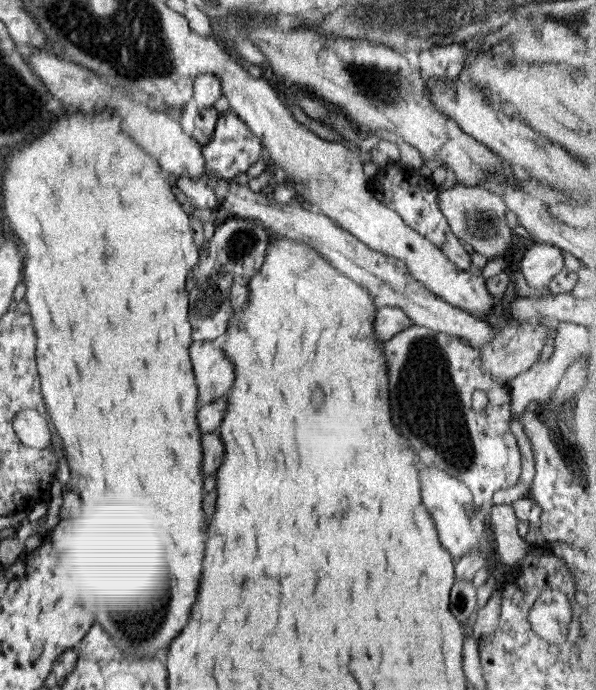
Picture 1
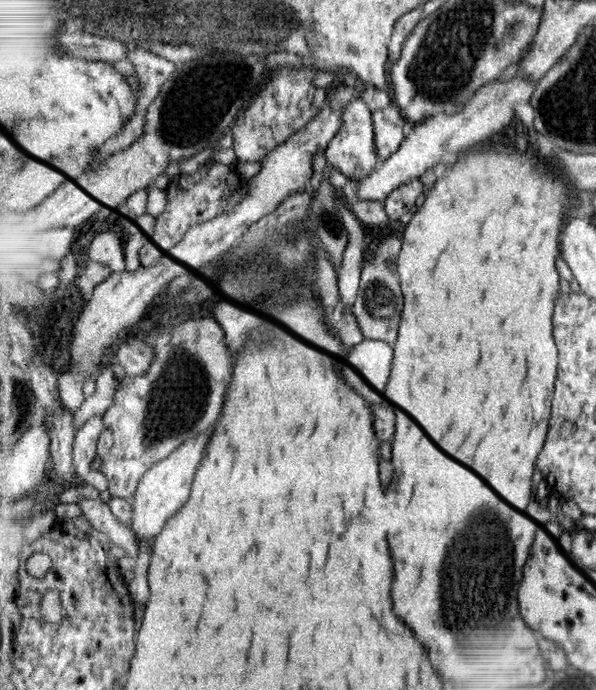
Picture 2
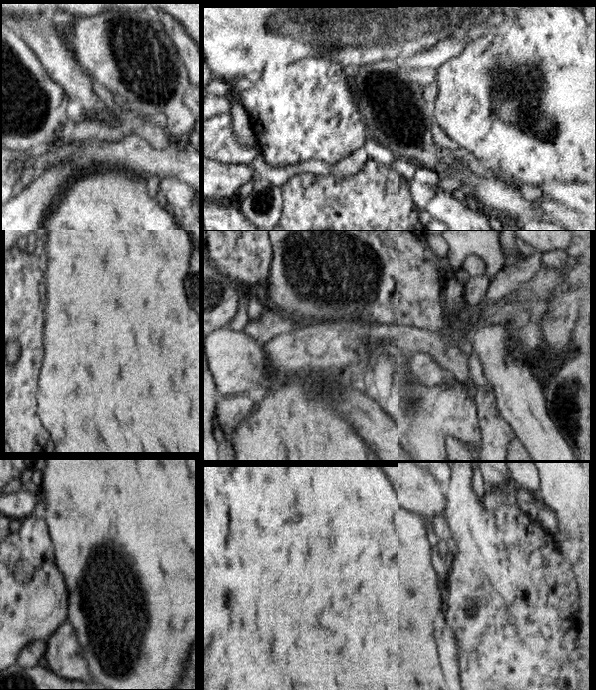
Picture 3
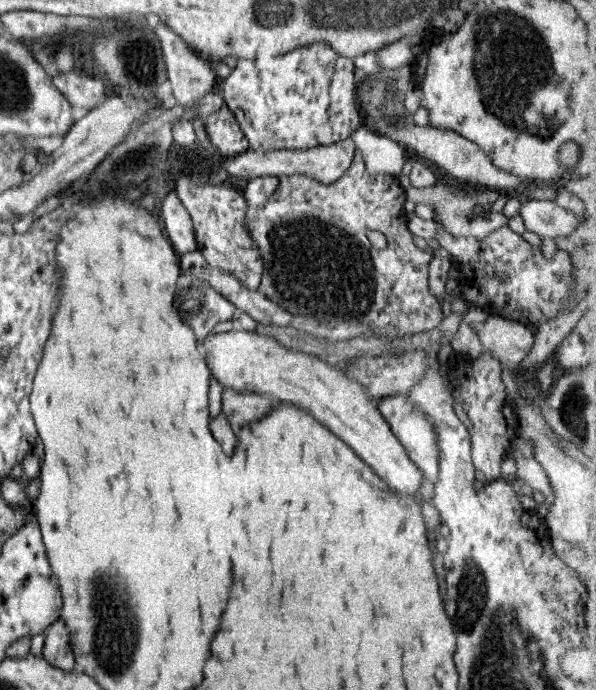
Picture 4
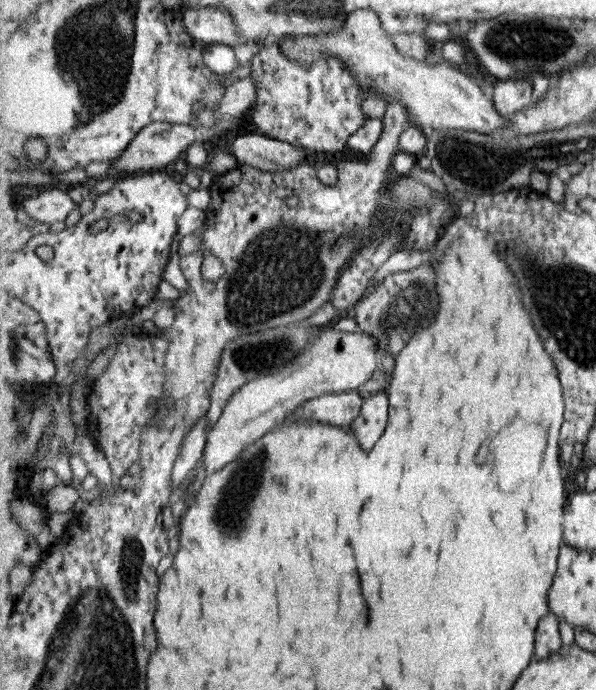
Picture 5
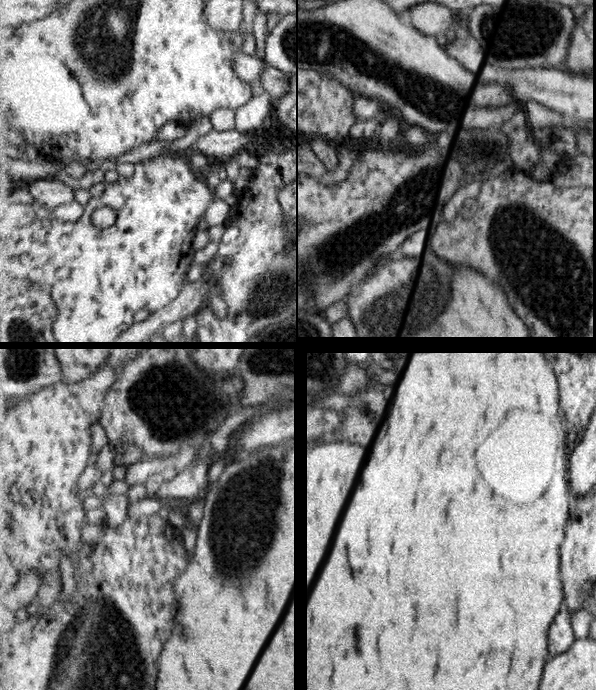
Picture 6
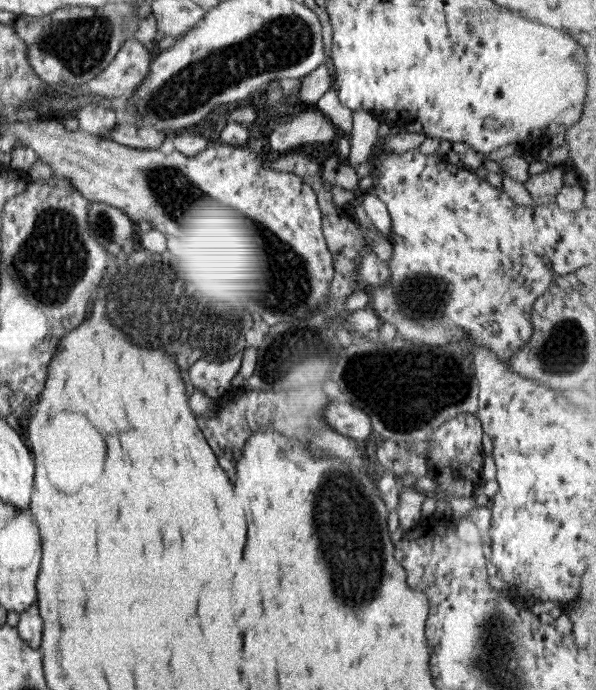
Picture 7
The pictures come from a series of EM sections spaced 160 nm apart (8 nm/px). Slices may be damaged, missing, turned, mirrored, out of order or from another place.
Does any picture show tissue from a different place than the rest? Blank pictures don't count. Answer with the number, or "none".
none

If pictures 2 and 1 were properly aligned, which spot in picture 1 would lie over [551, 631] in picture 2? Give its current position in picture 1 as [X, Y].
[51, 640]

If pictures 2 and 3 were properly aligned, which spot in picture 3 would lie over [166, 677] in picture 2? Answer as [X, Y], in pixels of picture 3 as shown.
[424, 683]

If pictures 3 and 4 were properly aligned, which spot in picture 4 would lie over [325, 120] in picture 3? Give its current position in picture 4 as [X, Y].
[320, 113]

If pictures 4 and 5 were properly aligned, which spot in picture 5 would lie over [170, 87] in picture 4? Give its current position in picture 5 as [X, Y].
[425, 87]

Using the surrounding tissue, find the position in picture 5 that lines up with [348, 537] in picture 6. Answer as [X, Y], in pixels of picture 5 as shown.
[352, 535]

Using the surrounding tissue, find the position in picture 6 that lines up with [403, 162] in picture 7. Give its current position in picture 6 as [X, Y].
[194, 161]

